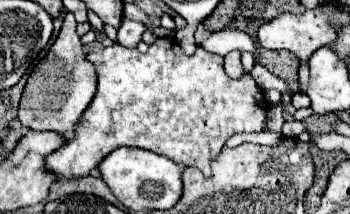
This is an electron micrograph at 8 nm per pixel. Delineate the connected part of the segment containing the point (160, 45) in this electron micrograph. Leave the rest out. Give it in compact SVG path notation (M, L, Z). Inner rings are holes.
M156 38L146 54L140 54L136 48L128 50L120 44L112 44L108 48L94 46L86 58L94 64L98 74L96 94L84 110L80 124L76 124L74 140L64 142L44 162L56 180L88 176L90 170L94 170L112 150L120 146L134 146L162 154L176 164L196 166L204 172L204 176L210 176L210 162L220 154L220 146L224 146L230 136L238 132L264 130L268 102L254 78L250 74L244 76L244 80L228 78L222 66L222 56L210 54L200 46L194 56L186 56L174 38Z

